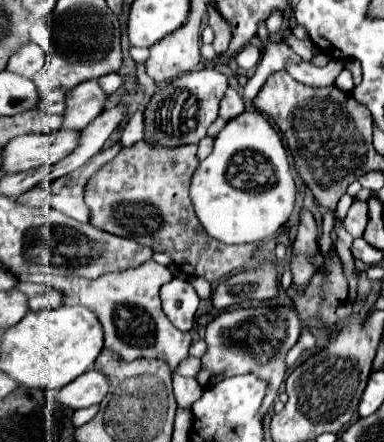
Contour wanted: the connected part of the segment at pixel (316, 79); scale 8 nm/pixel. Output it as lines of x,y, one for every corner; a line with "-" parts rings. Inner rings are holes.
292,60
286,62
286,72
292,78
296,78
302,84
314,86
314,88
330,86
336,80
336,76
340,74
342,68
344,66
342,66
340,60
330,60
324,68
318,68
312,62
300,62
300,64
298,62
292,62

